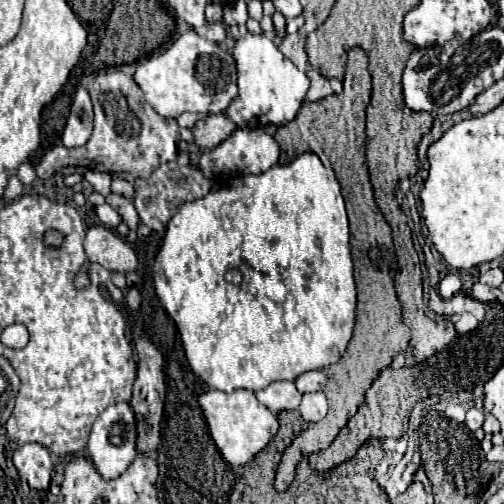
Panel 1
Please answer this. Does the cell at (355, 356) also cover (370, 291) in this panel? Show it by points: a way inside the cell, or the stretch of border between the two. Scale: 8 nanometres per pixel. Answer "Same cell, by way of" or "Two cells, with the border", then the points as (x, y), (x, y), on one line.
Same cell, by way of (369, 323)

